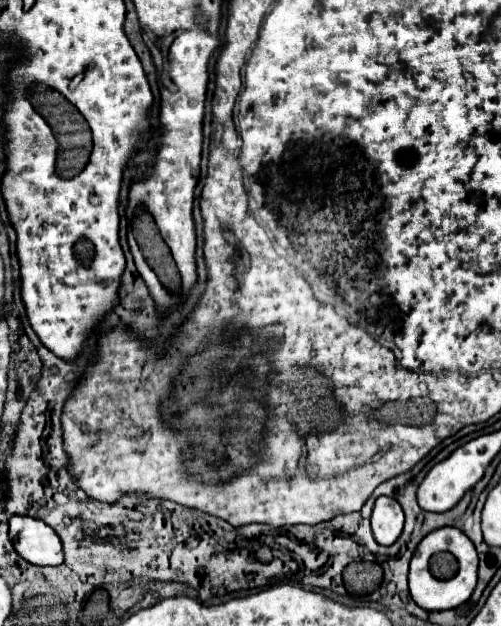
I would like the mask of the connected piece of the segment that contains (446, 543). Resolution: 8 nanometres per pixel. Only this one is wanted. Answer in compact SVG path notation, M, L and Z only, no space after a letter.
M438 528L422 538L418 544L408 574L408 586L412 600L428 610L452 610L464 604L474 588L476 588L476 574L478 574L478 554L470 538L458 528Z

